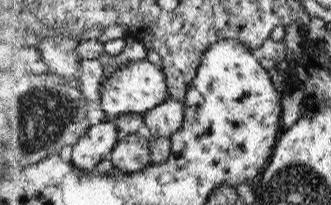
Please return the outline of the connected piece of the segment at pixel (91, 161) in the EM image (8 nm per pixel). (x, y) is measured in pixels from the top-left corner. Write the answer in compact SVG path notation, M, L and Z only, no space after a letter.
M105 121L92 126L68 153L71 161L79 169L96 171L97 165L111 158L112 152L119 145L123 133L119 126Z

